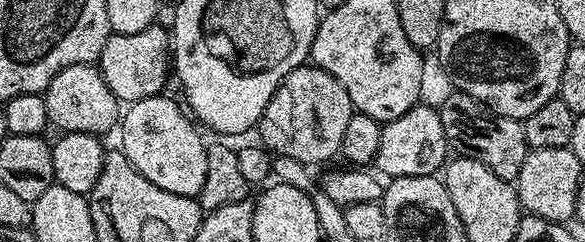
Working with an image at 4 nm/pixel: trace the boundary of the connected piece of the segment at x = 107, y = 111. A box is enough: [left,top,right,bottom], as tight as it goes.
[43,64,122,136]

